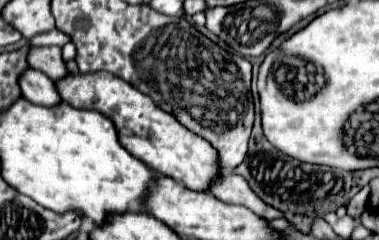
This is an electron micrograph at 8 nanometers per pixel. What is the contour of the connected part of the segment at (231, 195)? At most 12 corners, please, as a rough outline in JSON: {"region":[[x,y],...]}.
{"region":[[219,174],[209,192],[265,220],[281,218],[237,174]]}

